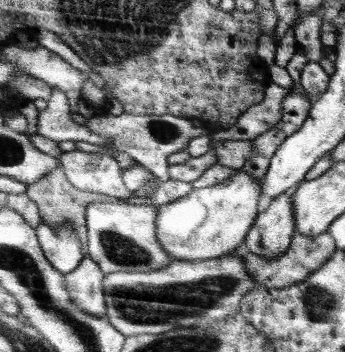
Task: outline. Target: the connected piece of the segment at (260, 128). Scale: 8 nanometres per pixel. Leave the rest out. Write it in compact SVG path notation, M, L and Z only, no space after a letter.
M274 82L264 91L261 103L244 111L234 128L210 132L210 144L214 141L251 140L265 133L280 122L285 96L290 92Z

